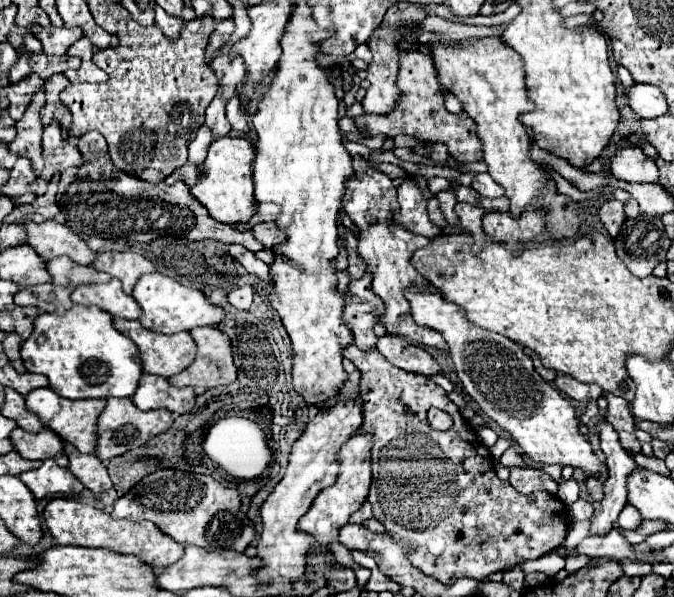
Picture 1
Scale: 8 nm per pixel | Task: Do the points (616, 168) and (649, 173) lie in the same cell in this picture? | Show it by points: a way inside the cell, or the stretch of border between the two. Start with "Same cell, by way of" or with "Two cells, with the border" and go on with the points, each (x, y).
Same cell, by way of (632, 172)

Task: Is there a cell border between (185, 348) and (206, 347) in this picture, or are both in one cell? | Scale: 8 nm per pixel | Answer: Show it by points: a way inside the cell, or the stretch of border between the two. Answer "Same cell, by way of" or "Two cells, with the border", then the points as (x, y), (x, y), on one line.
Two cells, with the border (168, 378), (187, 369), (195, 360), (196, 345), (189, 332)

